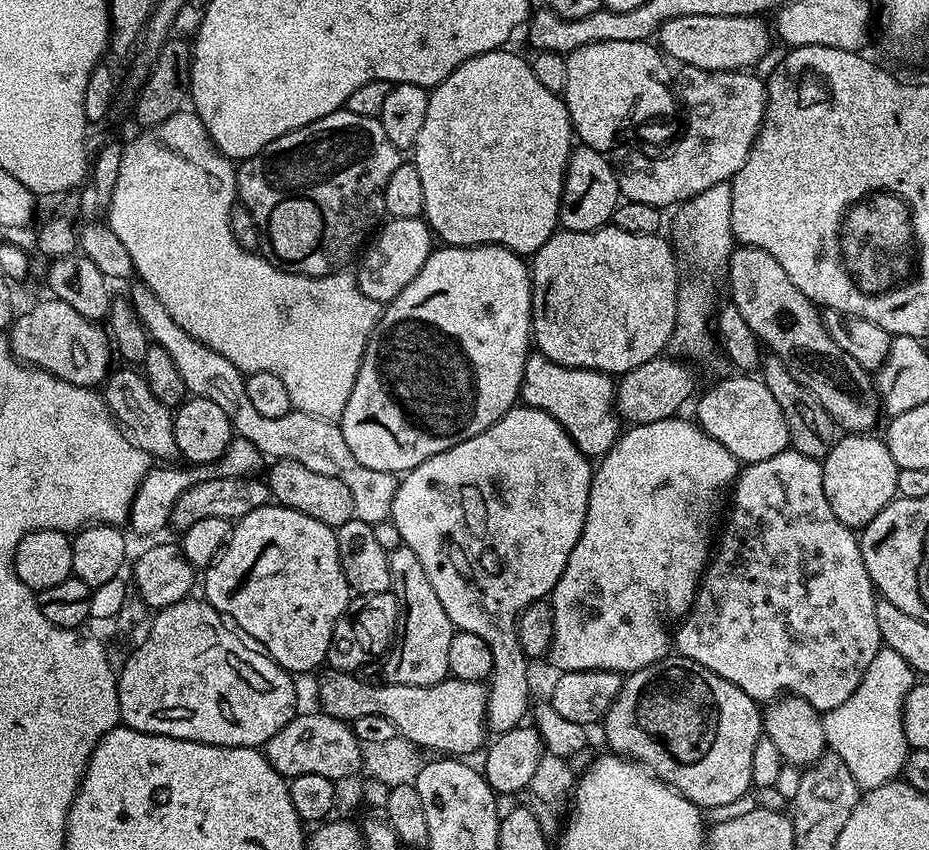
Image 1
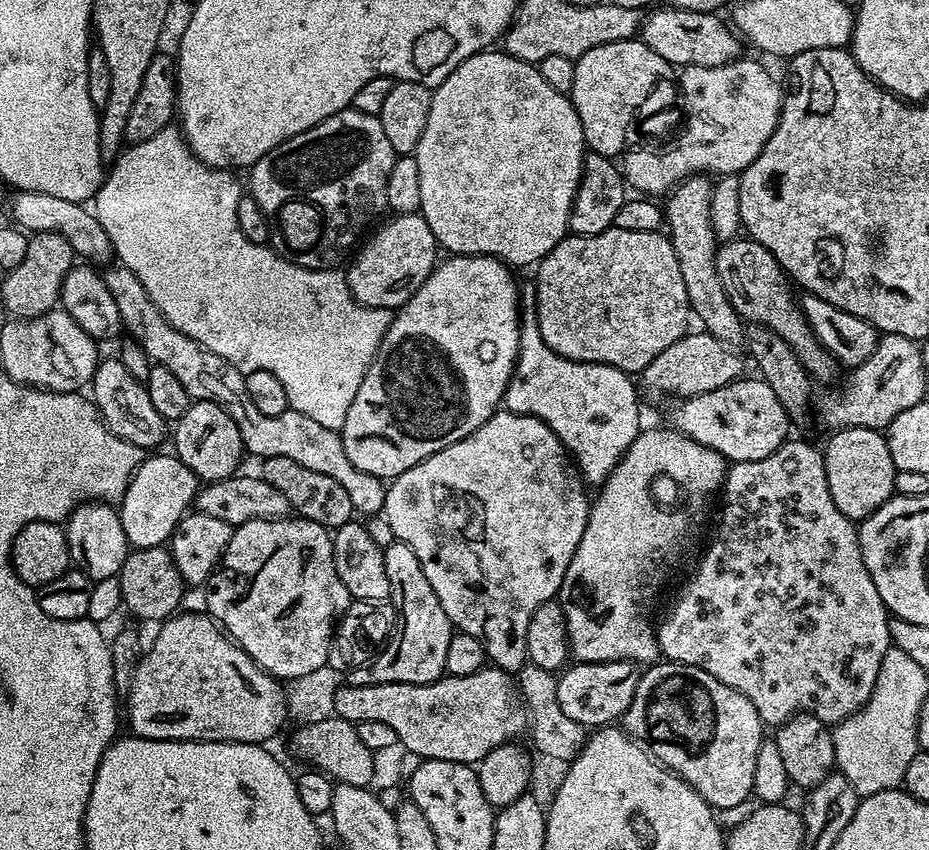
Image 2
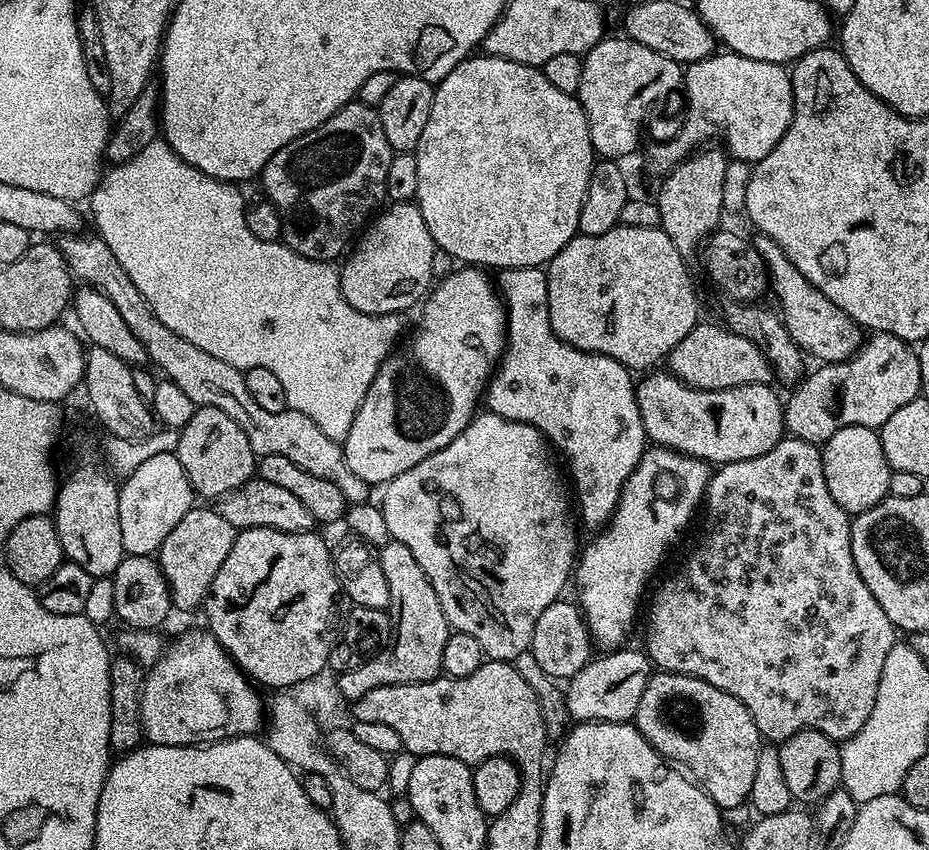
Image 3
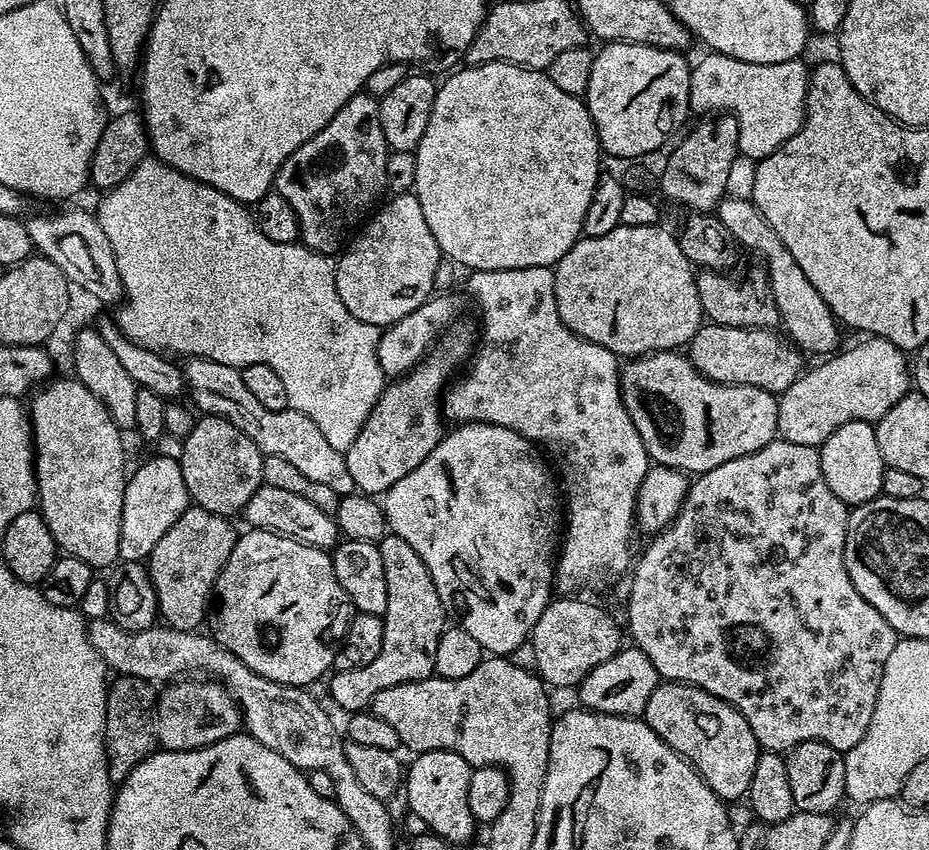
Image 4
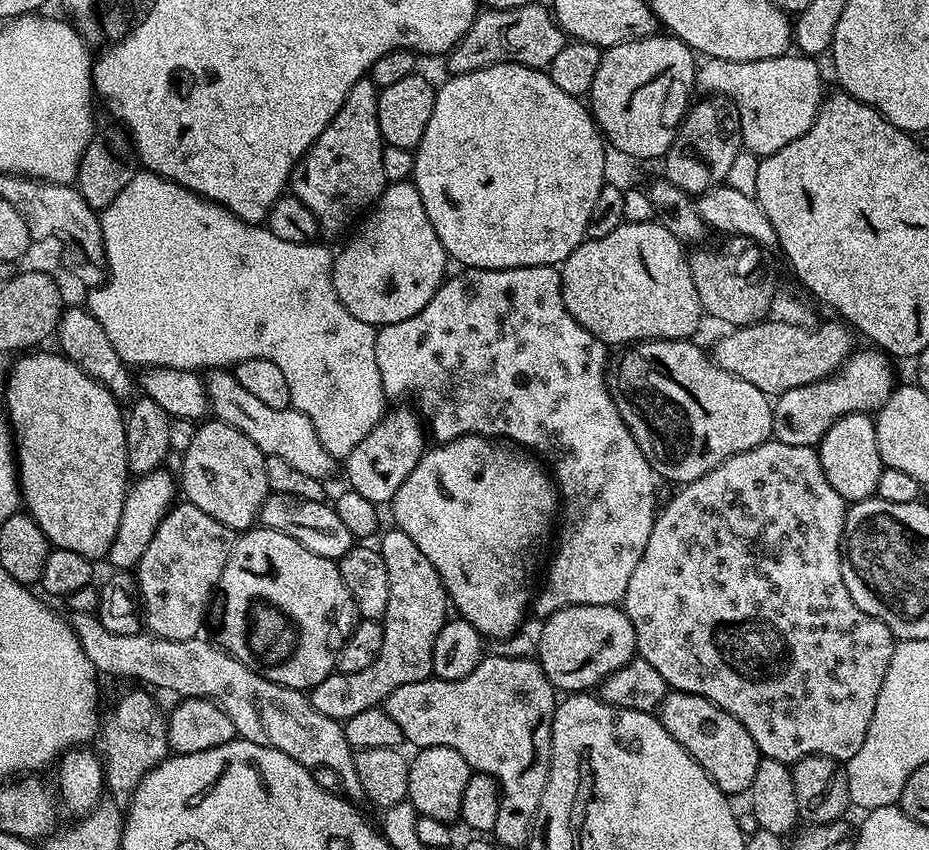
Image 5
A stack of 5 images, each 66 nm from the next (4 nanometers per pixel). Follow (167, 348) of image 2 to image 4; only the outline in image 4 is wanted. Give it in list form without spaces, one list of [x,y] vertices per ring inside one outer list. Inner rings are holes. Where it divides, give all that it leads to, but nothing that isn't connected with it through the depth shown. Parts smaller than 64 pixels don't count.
[[[64,208],[61,212],[50,213],[49,216],[29,219],[27,225],[35,251],[54,262],[66,279],[90,290],[91,294],[100,299],[101,305],[119,305],[125,299],[124,287],[118,274],[118,262],[114,258],[114,246],[110,246],[106,230],[102,230],[100,221],[91,211]],[[194,356],[183,361],[182,369],[187,395],[192,395],[201,413],[226,418],[238,426],[238,430],[242,430],[242,434],[246,434],[246,438],[250,438],[250,442],[254,442],[254,446],[258,446],[265,456],[286,458],[286,462],[306,474],[306,478],[330,486],[330,490],[337,492],[340,497],[357,491],[354,478],[350,478],[344,453],[334,450],[334,446],[326,442],[322,430],[318,430],[318,426],[314,426],[306,414],[295,412],[290,407],[286,410],[266,410],[266,406],[262,406],[262,402],[258,402],[258,398],[246,390],[246,382],[242,382],[239,368],[222,366],[222,362]]]

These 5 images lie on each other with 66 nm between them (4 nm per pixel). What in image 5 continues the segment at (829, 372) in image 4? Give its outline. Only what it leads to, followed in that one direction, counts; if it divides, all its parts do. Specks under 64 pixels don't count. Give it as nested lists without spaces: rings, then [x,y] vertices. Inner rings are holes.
[[[868,346],[865,352],[853,351],[844,365],[825,380],[786,390],[781,396],[775,397],[772,405],[772,436],[778,442],[786,442],[786,446],[811,448],[819,445],[826,430],[830,430],[838,417],[855,412],[879,412],[894,387],[891,363],[893,361],[883,351]]]

